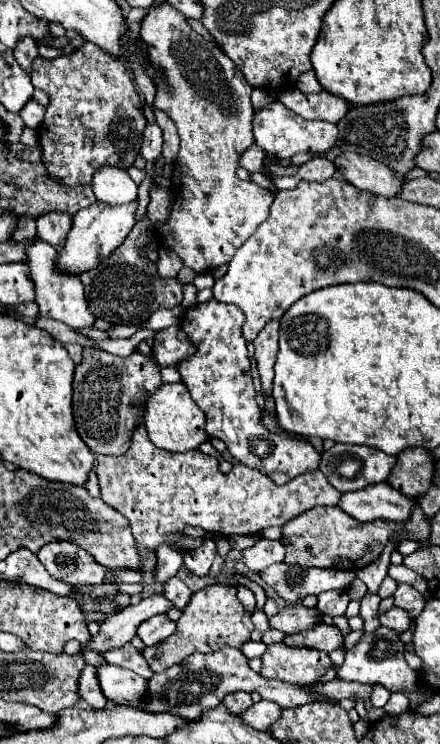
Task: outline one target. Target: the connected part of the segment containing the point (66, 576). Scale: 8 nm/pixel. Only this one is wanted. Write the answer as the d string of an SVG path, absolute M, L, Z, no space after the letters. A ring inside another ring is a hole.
M49 543L37 553L43 567L55 579L69 585L99 585L105 581L107 571L87 551L73 543Z

